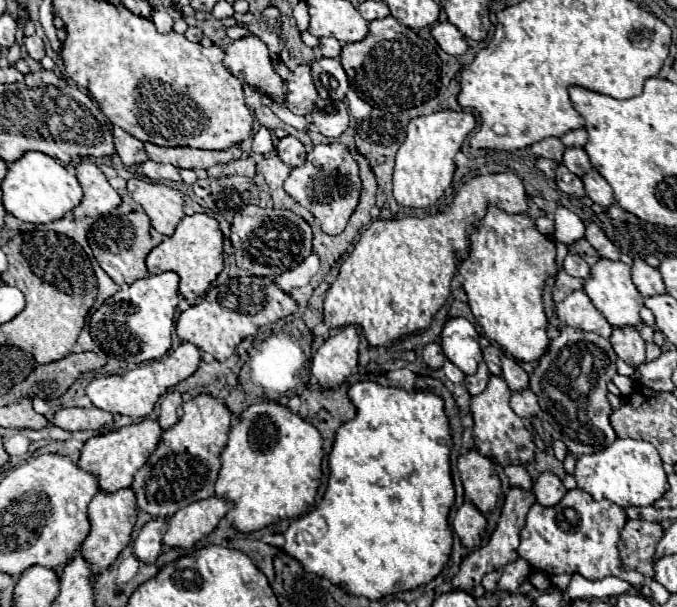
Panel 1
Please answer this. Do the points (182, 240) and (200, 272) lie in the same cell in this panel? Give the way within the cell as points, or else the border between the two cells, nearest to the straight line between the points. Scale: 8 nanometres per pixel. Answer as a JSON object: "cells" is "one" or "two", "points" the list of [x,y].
{"cells":"one","points":[[190,257]]}

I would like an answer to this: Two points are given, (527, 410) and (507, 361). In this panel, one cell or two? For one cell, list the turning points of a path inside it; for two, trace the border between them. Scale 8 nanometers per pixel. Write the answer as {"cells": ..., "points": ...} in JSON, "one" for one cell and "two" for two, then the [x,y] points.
{"cells":"two","points":[[513,393],[522,391],[523,389],[529,389]]}

